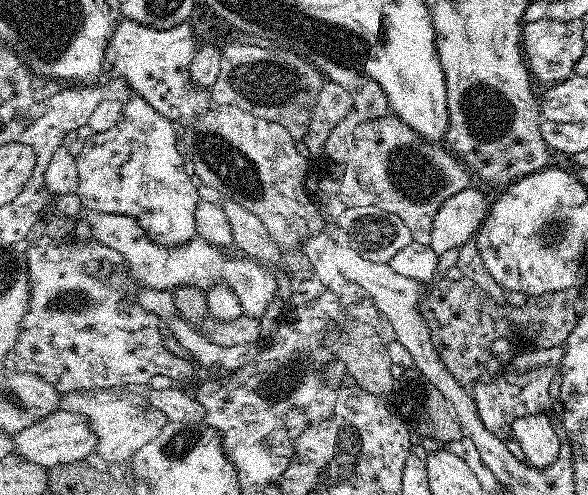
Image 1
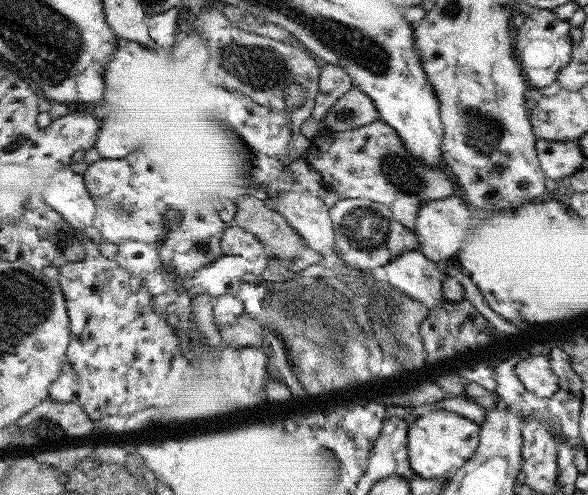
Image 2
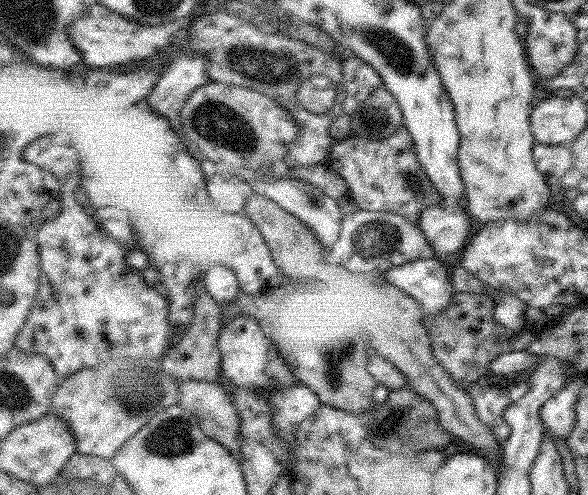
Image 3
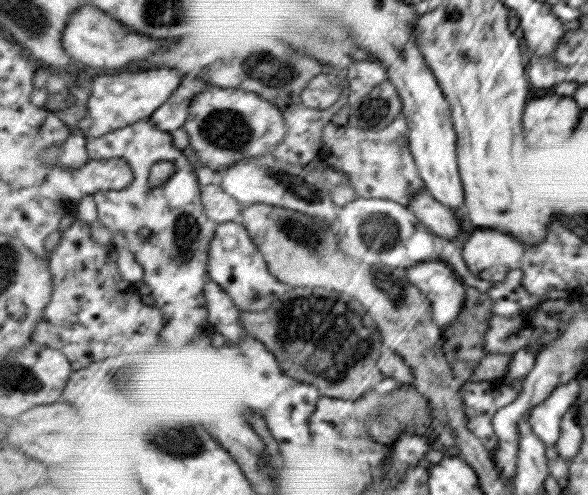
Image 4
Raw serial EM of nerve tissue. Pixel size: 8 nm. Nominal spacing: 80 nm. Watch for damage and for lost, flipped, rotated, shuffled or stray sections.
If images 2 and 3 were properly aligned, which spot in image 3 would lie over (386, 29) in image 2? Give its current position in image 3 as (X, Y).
(410, 24)

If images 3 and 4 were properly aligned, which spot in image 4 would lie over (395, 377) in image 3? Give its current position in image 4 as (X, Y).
(400, 373)

